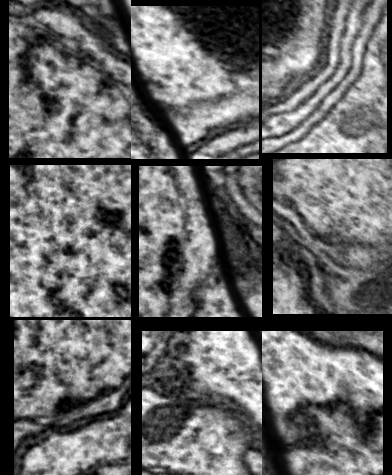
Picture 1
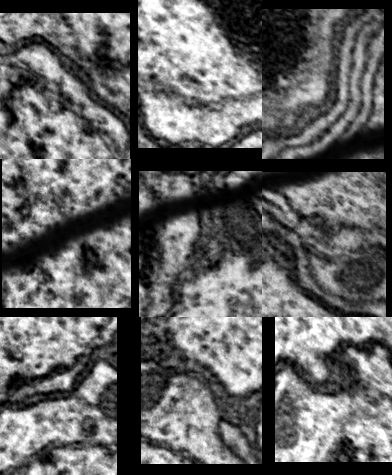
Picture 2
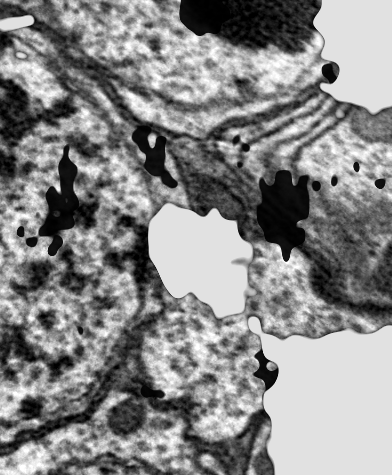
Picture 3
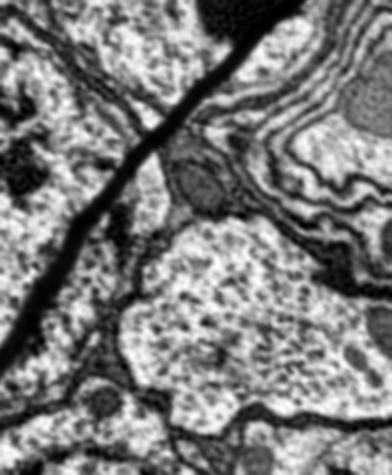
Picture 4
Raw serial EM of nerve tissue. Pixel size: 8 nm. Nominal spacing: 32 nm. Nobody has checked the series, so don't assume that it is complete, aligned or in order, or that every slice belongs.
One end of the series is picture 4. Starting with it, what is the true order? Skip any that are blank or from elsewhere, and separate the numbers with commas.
4, 3, 1, 2

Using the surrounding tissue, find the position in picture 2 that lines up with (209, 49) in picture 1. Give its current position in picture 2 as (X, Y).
(239, 47)

